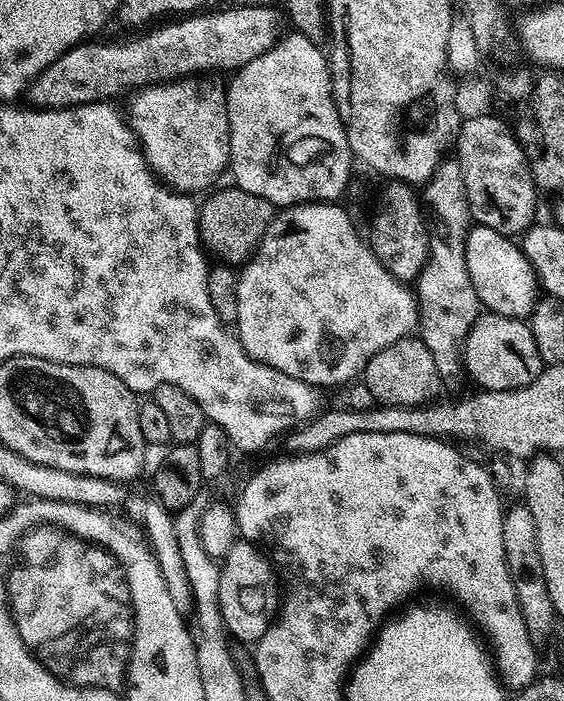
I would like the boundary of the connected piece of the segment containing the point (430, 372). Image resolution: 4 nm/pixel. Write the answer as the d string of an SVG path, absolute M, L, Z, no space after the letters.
M415 335L404 336L398 342L378 350L374 358L364 367L362 381L373 396L373 401L394 406L414 406L427 404L437 399L442 377L434 366L434 354Z

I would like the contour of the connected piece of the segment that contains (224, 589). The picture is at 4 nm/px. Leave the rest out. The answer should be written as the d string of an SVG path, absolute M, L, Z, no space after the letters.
M237 542L220 564L220 609L229 637L248 646L255 645L277 619L281 600L282 592L271 559L257 545Z

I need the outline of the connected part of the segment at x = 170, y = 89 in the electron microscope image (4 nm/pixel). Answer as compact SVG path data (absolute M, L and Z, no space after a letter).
M195 83L158 84L141 88L131 97L130 123L144 149L144 157L157 177L181 194L197 194L211 189L217 183L215 180L219 178L220 171L229 167L225 101L207 96L192 84Z

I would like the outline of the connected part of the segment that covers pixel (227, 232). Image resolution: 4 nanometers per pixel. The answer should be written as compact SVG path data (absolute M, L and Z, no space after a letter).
M235 186L219 188L208 194L213 196L205 195L204 204L202 200L199 205L200 238L203 247L208 250L213 248L223 263L243 266L251 260L253 252L260 247L266 230L272 225L274 205L266 198L258 198L258 194L250 194Z

